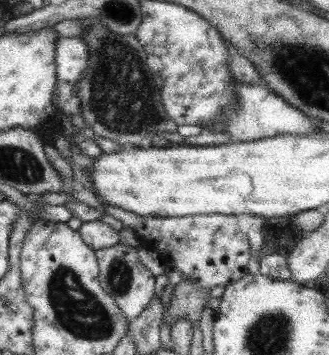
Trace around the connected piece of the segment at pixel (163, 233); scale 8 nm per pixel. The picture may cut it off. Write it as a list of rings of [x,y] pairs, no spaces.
[[[103,206],[105,214],[120,220],[122,228],[130,228],[138,237],[152,240],[165,268],[181,272],[182,280],[194,281],[200,289],[226,286],[246,275],[248,241],[238,228],[236,215],[220,213],[194,216],[153,217],[138,216],[116,206]]]

